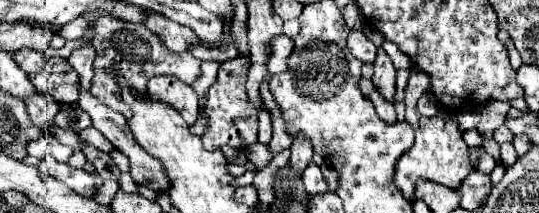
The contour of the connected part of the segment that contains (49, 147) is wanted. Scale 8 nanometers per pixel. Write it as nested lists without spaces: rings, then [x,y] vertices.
[[[43,134],[43,136],[39,136],[35,142],[29,142],[27,152],[33,154],[33,156],[53,154],[53,156],[57,156],[59,162],[67,162],[67,158],[69,158],[69,150],[67,150],[65,146],[61,146],[61,144],[57,142],[57,138],[51,136],[51,134]]]

